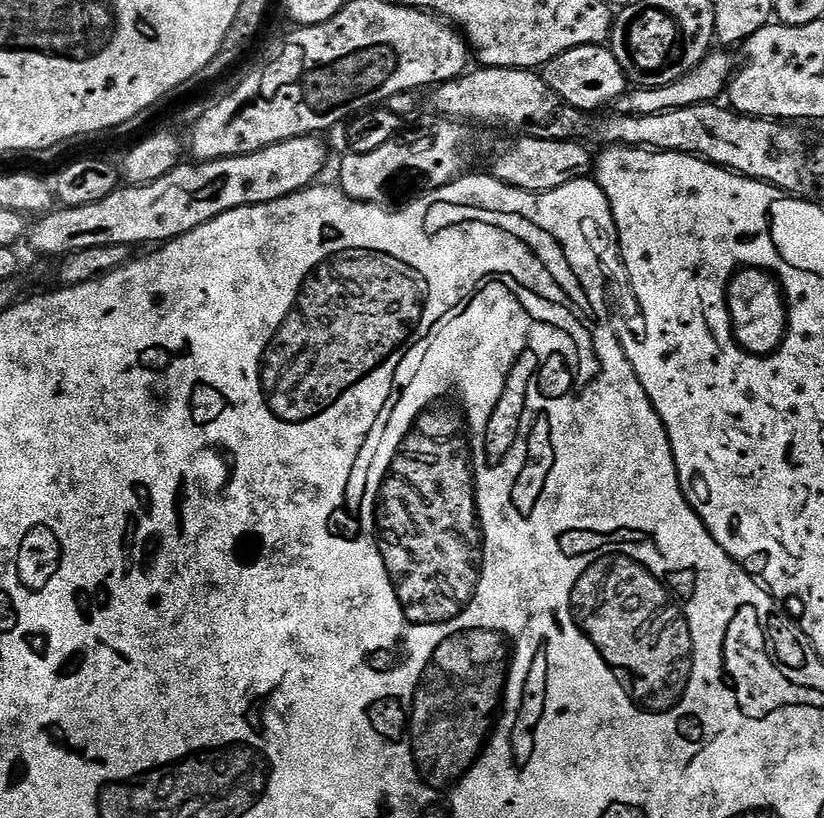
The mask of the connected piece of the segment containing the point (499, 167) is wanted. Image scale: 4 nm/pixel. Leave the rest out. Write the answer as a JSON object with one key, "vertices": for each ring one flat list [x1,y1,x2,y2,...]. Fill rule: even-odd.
{"vertices":[[521,135,509,148,500,152,500,157,490,168,491,175,504,184,521,188,527,192,549,192,566,186,566,182,583,180,593,171,594,156,575,140,535,140]]}

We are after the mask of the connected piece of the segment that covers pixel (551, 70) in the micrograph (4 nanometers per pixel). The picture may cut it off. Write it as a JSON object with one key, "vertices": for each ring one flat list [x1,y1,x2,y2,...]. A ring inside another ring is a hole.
{"vertices":[[604,44,566,50,566,54,558,54,558,58,544,65,542,75,554,94,585,114,592,114,595,108,604,108,607,104,608,107,615,105,630,88,628,77,624,75,622,66,618,66,618,58,614,58,611,47]]}

